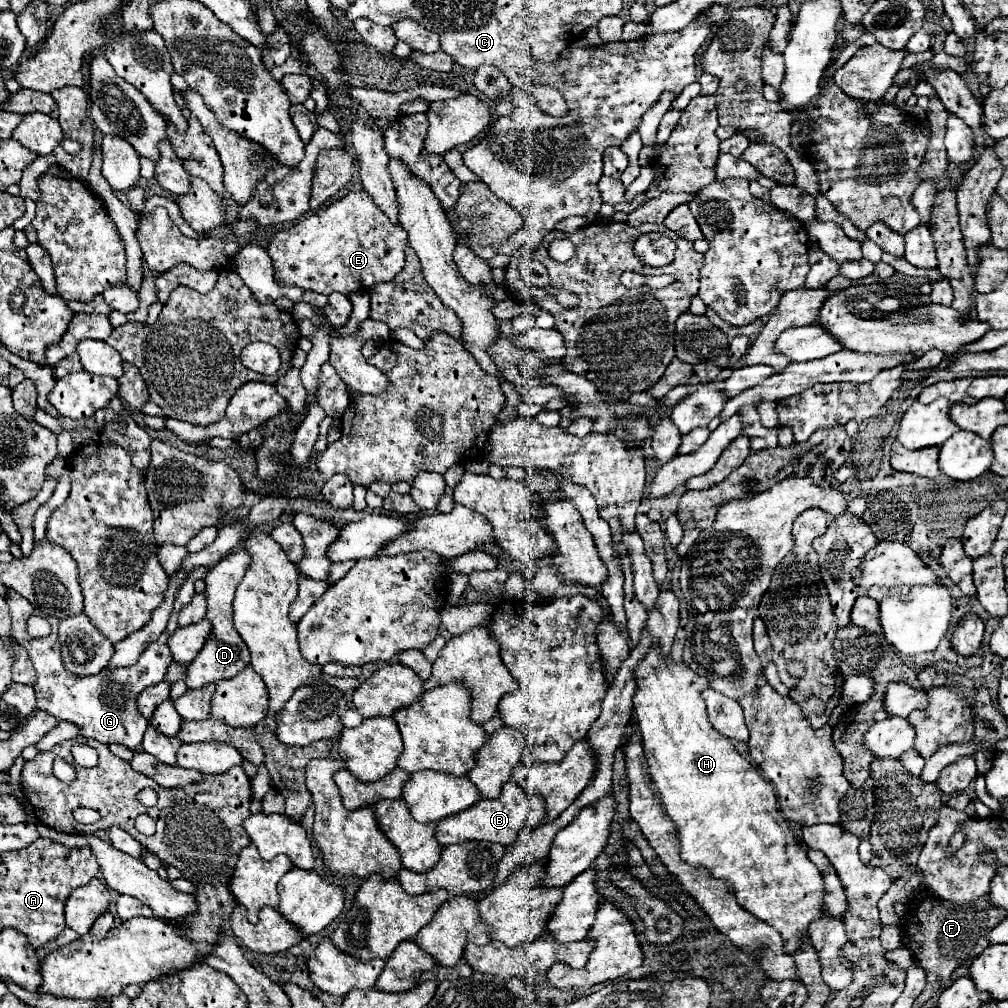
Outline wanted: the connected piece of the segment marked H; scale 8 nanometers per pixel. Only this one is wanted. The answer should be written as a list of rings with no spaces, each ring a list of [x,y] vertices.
[[[658,640],[634,668],[636,694],[632,698],[636,722],[642,734],[644,754],[650,766],[654,788],[660,794],[660,802],[678,826],[678,840],[682,844],[682,860],[692,866],[704,866],[718,880],[728,880],[734,886],[738,904],[754,914],[758,920],[774,926],[784,940],[784,952],[792,954],[802,936],[808,932],[808,924],[824,914],[822,898],[824,884],[820,870],[808,860],[806,850],[800,846],[800,838],[790,828],[788,820],[778,810],[778,800],[774,788],[760,772],[732,748],[730,740],[720,736],[706,712],[706,704],[700,696],[710,684],[704,676],[692,672],[684,662],[658,656]]]

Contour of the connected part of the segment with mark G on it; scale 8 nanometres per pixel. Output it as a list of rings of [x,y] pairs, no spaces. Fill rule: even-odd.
[[[196,568],[196,572],[192,576],[188,576],[184,588],[180,588],[180,592],[178,592],[178,602],[174,606],[174,612],[168,620],[168,626],[166,626],[164,634],[142,652],[142,656],[138,658],[138,662],[134,666],[102,670],[94,676],[74,676],[64,668],[60,646],[58,646],[59,619],[48,616],[48,622],[51,625],[50,636],[32,638],[26,630],[26,620],[34,614],[36,608],[32,608],[32,604],[28,604],[28,600],[24,600],[18,592],[8,590],[6,602],[8,602],[10,614],[12,614],[12,636],[20,646],[26,648],[26,652],[28,652],[28,656],[30,656],[36,672],[38,672],[38,682],[34,686],[38,708],[52,714],[56,720],[68,720],[68,722],[76,724],[80,728],[80,736],[84,736],[84,738],[94,738],[102,744],[118,742],[118,744],[124,744],[132,750],[136,746],[140,746],[144,730],[148,726],[148,720],[138,712],[136,700],[138,700],[140,692],[144,692],[148,686],[154,686],[154,684],[164,680],[166,670],[172,662],[172,652],[168,648],[168,638],[178,628],[178,624],[176,624],[178,612],[182,610],[182,606],[186,606],[192,600],[194,580],[204,578],[206,572],[208,572],[208,568]]]

